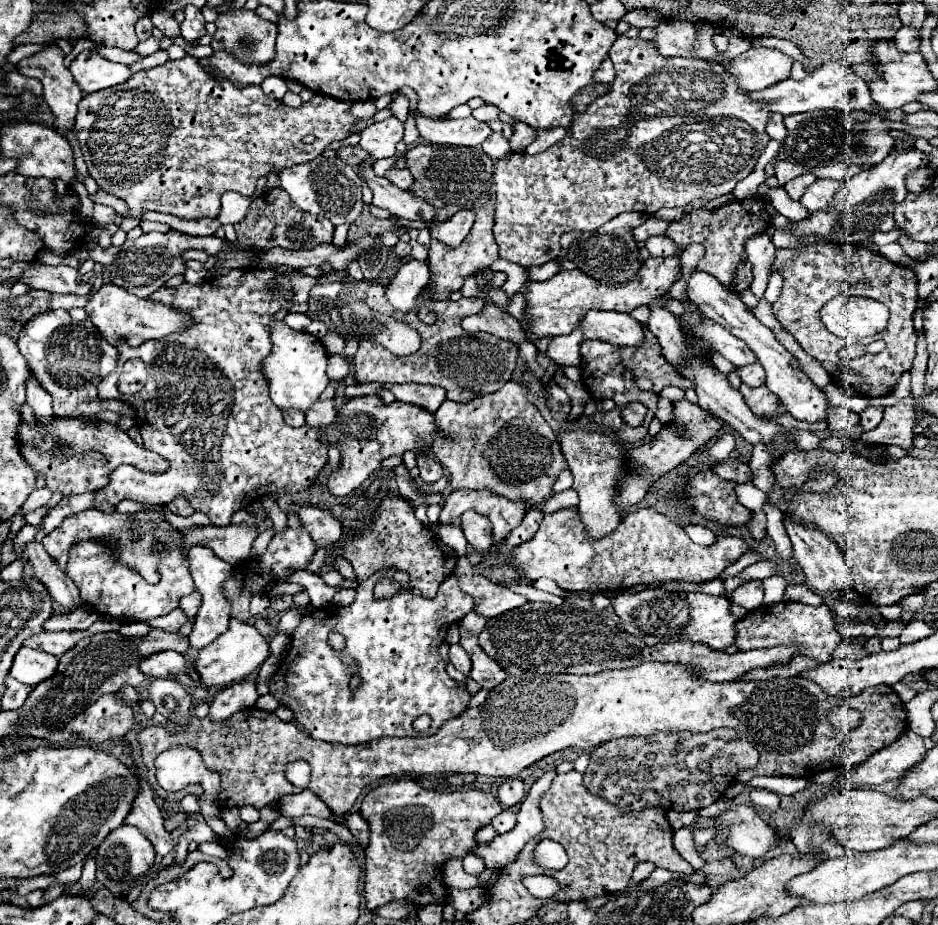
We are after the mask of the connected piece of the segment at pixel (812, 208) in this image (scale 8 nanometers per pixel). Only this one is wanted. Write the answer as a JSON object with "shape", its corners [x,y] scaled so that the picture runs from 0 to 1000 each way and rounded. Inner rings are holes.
{"shape":[[[872,194],[868,200],[864,200],[864,204],[855,211],[853,219],[861,226],[861,232],[868,232],[870,228],[881,228],[887,219],[887,213],[891,209],[891,204],[896,202],[896,196],[887,196],[887,194]]]}

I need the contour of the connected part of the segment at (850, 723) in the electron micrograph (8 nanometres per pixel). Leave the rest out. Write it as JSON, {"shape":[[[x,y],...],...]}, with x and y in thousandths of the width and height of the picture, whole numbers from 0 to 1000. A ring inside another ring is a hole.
{"shape":[[[893,764],[885,773],[885,782],[891,784],[893,790],[906,790],[908,786],[913,786],[913,782],[917,782],[917,771],[904,764]]]}

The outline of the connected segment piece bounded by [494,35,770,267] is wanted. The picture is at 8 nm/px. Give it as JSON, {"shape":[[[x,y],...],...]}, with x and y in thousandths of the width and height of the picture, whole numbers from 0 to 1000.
{"shape":[[[659,38],[655,49],[650,51],[650,64],[655,68],[657,83],[650,90],[650,98],[644,103],[638,103],[623,122],[614,122],[610,131],[616,131],[616,150],[610,146],[601,155],[593,155],[584,159],[582,163],[574,168],[561,168],[561,165],[546,165],[539,172],[529,174],[527,178],[527,206],[529,206],[529,235],[527,235],[527,258],[533,267],[533,278],[546,284],[552,284],[557,289],[578,286],[597,274],[597,254],[601,250],[631,250],[657,235],[665,228],[678,228],[687,232],[695,232],[706,224],[729,224],[742,213],[751,215],[763,215],[768,211],[774,211],[783,204],[783,200],[793,194],[806,178],[810,165],[817,161],[817,133],[821,129],[821,114],[817,109],[800,107],[800,103],[785,90],[785,83],[768,68],[755,66],[755,64],[729,64],[729,62],[706,62],[697,46],[682,42],[682,40],[667,40]]]}

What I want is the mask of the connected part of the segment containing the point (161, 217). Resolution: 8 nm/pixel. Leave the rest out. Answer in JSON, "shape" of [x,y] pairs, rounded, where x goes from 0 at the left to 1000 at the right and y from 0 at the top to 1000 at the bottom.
{"shape":[[[157,228],[149,238],[159,238],[179,242],[183,248],[205,255],[224,255],[237,244],[232,237],[216,236],[212,238],[194,238],[181,231]]]}

